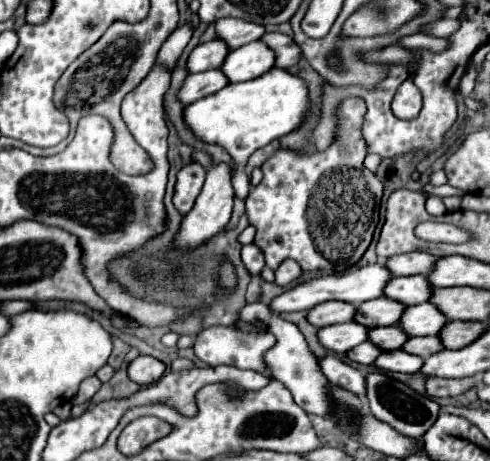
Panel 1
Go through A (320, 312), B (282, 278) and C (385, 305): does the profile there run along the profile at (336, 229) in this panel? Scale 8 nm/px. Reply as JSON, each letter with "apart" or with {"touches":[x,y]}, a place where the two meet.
{"A":"apart","B":{"touches":[293,260]},"C":"apart"}

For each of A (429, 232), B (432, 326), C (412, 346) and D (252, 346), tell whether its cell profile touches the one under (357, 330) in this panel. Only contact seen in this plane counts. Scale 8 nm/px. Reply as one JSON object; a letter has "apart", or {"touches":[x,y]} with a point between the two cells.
{"A":"apart","B":"apart","C":"apart","D":"apart"}

